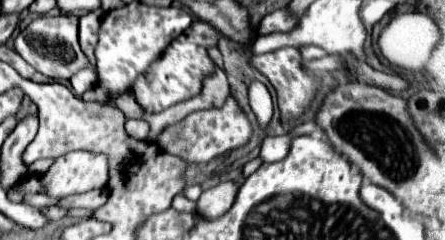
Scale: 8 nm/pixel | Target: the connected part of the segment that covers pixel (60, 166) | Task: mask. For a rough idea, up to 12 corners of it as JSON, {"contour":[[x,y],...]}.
{"contour":[[71,151],[41,175],[61,199],[103,189],[107,159]]}

